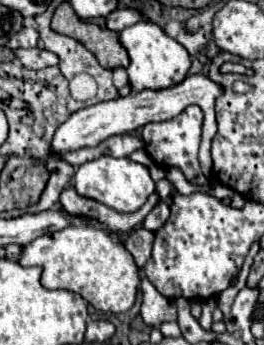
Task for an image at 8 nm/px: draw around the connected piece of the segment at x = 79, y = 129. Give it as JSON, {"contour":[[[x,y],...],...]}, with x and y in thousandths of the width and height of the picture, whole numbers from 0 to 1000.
{"contour":[[[723,214],[701,226],[701,238],[663,243],[648,255],[625,261],[542,261],[542,267],[496,267],[489,278],[451,278],[436,290],[405,290],[405,296],[375,296],[360,307],[292,319],[284,330],[269,330],[208,383],[201,394],[201,441],[208,446],[246,446],[261,435],[299,435],[322,423],[367,423],[375,412],[405,406],[413,394],[443,394],[443,388],[481,388],[519,377],[527,365],[549,365],[564,354],[625,354],[663,342],[670,330],[686,330],[708,307],[746,301],[769,330],[777,330],[777,359],[769,359],[769,406],[761,406],[761,435],[754,435],[754,470],[761,470],[761,493],[784,516],[799,516],[799,487],[807,487],[807,464],[799,464],[799,400],[814,394],[822,377],[822,354],[814,354],[814,284],[830,284],[845,272],[845,249],[807,238],[792,220],[777,214]]]}

